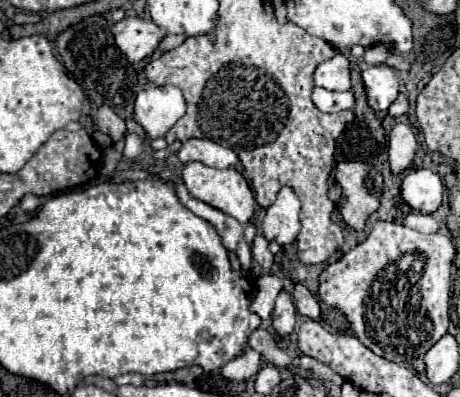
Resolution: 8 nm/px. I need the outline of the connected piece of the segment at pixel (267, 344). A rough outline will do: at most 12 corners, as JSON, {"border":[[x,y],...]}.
{"border":[[256,328],[248,346],[274,366],[294,366],[294,358],[282,352],[274,334]]}

